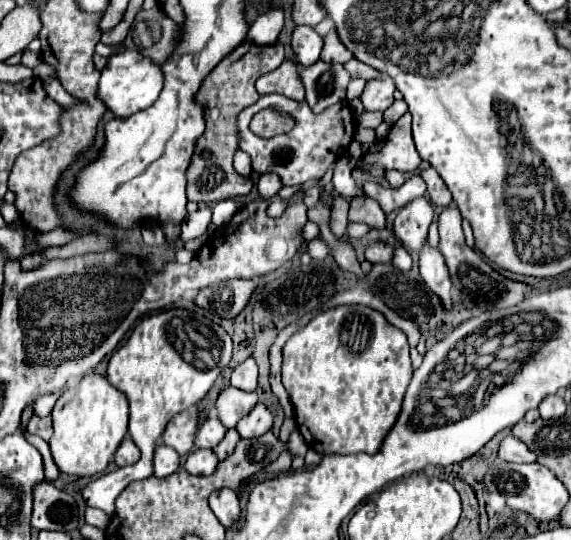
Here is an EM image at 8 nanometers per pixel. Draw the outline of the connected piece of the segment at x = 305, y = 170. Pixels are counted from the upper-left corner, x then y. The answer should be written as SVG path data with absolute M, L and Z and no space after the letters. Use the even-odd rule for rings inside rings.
M265 95L255 105L245 109L245 113L241 113L239 129L241 129L241 149L249 153L255 171L273 171L281 177L283 185L299 185L309 179L321 179L325 175L325 171L333 165L333 161L339 159L349 149L357 125L347 101L335 103L333 107L327 107L325 111L315 115L311 113L309 105L305 105L305 101L299 103L299 101L289 101L287 97L281 95ZM263 109L275 109L277 113L285 113L293 117L295 127L289 133L275 135L271 139L257 137L249 129L249 123L253 115Z

